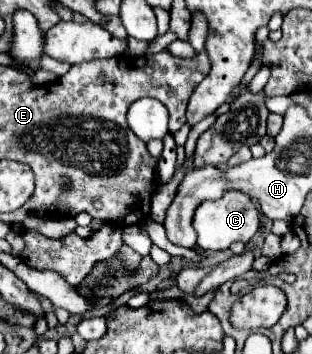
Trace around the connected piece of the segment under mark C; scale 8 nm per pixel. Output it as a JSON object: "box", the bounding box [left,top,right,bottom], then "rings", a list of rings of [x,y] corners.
{"box":[193,192,259,250],"rings":[[[225,192],[219,200],[203,202],[193,216],[193,228],[197,232],[197,246],[201,250],[227,250],[233,242],[247,242],[259,228],[259,210],[253,200],[243,192]]]}

